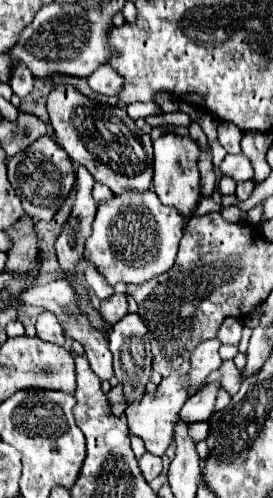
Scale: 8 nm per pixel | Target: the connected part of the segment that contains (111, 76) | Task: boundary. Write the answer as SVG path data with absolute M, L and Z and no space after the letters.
M104 63L88 77L88 85L102 95L118 95L118 91L122 91L122 77L108 63Z

